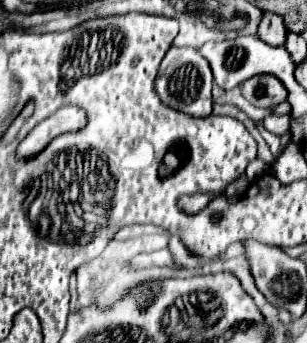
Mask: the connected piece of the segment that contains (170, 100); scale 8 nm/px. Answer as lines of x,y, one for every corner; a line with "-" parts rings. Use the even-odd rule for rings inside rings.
170,47
166,57
160,63
154,89
160,101
176,111
182,111
192,117
208,117
212,113
212,93
210,93
212,71
210,71
208,61
196,49
186,51
180,47

